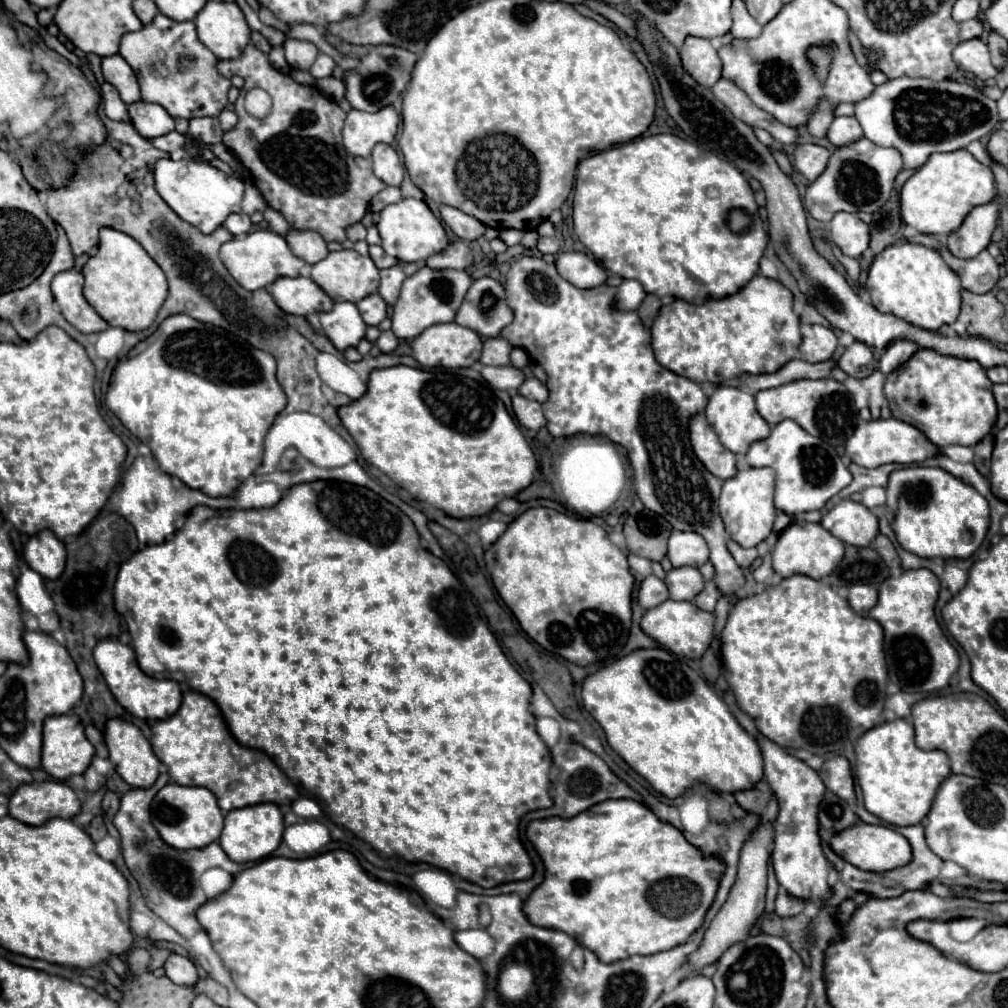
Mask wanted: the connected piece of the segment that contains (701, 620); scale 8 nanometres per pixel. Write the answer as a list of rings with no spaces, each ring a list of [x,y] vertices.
[[[666,599],[664,603],[648,609],[642,617],[642,631],[656,639],[664,649],[672,651],[678,657],[686,659],[700,659],[706,647],[712,641],[714,631],[714,615],[708,611],[698,609],[692,601],[672,601]]]

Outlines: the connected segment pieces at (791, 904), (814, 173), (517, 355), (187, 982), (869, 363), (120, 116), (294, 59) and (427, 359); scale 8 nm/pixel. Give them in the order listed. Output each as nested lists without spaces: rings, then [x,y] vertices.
[[[780,893],[778,899],[776,899],[776,915],[778,917],[794,917],[798,913],[802,913],[806,907],[806,901],[800,901],[800,899],[794,899],[790,897],[788,893]]]
[[[812,143],[796,145],[796,149],[792,153],[792,165],[808,181],[814,181],[814,177],[818,177],[818,173],[822,173],[822,169],[826,169],[828,157],[830,157],[830,151],[826,147],[812,145]]]
[[[512,347],[510,361],[512,361],[512,365],[514,365],[514,367],[518,367],[518,369],[526,369],[526,367],[532,363],[530,355],[528,355],[524,349],[520,349],[520,347]]]
[[[172,953],[164,965],[166,975],[176,983],[176,985],[184,985],[184,987],[194,987],[198,983],[198,971],[196,965],[178,953]]]
[[[854,341],[852,345],[846,347],[842,357],[838,359],[838,367],[856,379],[868,377],[874,371],[872,349],[862,341]]]
[[[104,83],[102,85],[102,99],[104,99],[104,113],[108,119],[114,119],[114,121],[130,121],[128,119],[128,111],[126,111],[126,103],[120,99],[118,91],[110,85],[110,83]]]
[[[286,39],[284,41],[284,53],[286,53],[286,61],[292,69],[302,69],[308,71],[310,65],[316,61],[318,49],[314,43],[310,41],[300,41],[300,39]]]
[[[458,323],[432,325],[412,339],[412,357],[422,367],[472,367],[480,353],[480,335]]]

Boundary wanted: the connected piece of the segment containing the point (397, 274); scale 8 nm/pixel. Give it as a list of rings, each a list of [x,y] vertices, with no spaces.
[[[388,267],[388,269],[380,271],[378,293],[388,305],[394,305],[394,301],[398,299],[398,289],[402,287],[404,279],[406,279],[406,275],[400,267]]]

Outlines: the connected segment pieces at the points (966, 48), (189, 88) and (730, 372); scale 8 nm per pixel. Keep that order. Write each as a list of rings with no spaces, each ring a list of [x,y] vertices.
[[[968,39],[958,43],[952,51],[952,59],[960,71],[970,71],[982,81],[998,73],[996,67],[990,63],[990,53],[982,39]]]
[[[158,13],[154,21],[140,31],[126,33],[120,41],[118,53],[136,73],[142,101],[162,105],[172,117],[218,117],[228,105],[228,89],[232,83],[218,73],[218,57],[198,39],[194,21],[178,23]]]
[[[754,275],[738,293],[722,299],[710,297],[702,305],[674,299],[670,305],[662,305],[650,333],[652,349],[658,363],[696,383],[726,383],[730,381],[730,377],[738,377],[738,373],[774,373],[798,353],[798,345],[802,341],[800,319],[792,311],[790,289],[786,289],[776,279],[768,279],[762,275]]]

